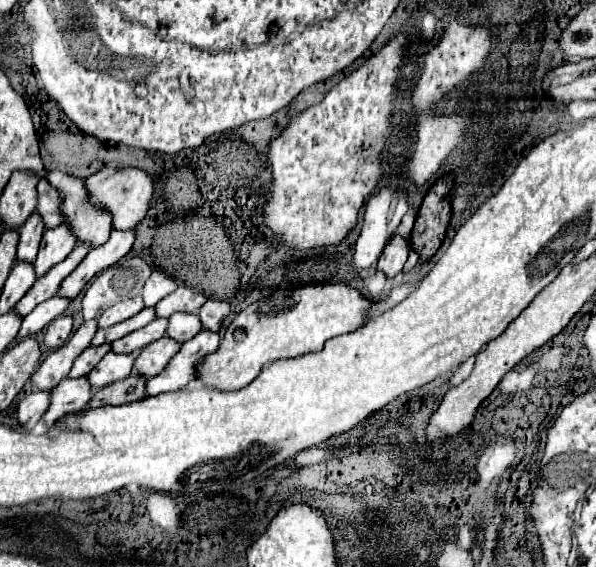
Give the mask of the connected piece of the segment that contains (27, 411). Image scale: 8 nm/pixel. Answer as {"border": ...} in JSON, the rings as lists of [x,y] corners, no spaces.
{"border":[[[34,389],[30,395],[26,395],[18,403],[18,421],[30,429],[34,427],[46,413],[46,407],[50,405],[50,391],[40,391]]]}

